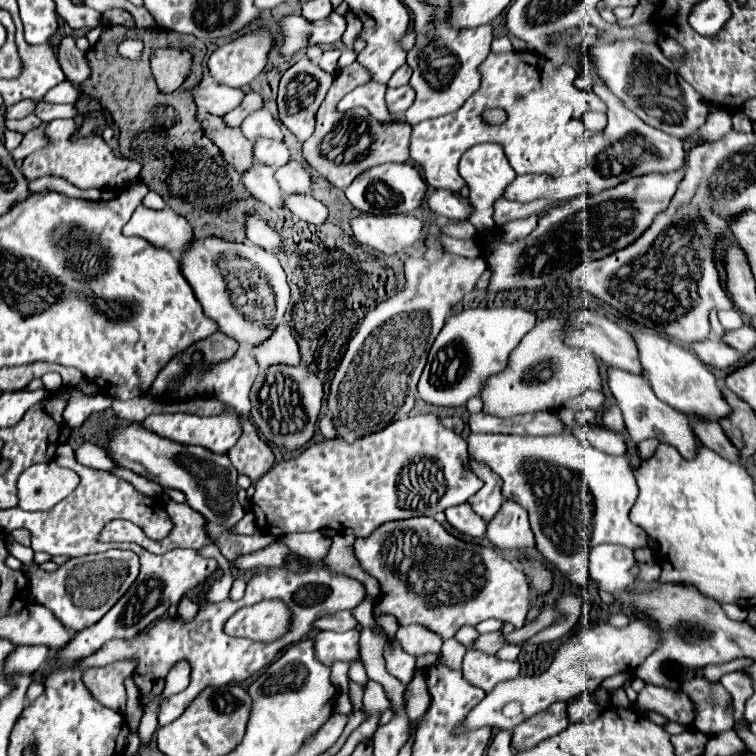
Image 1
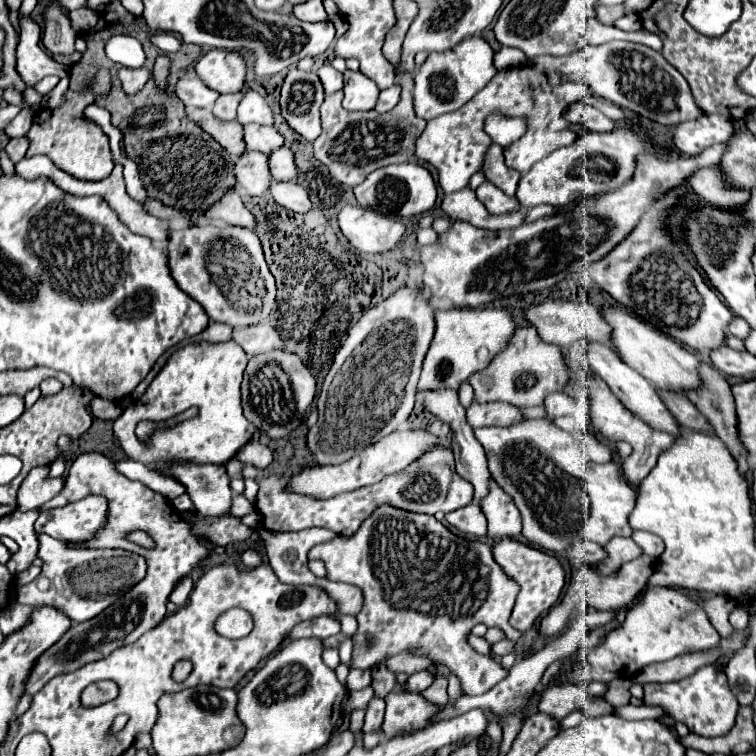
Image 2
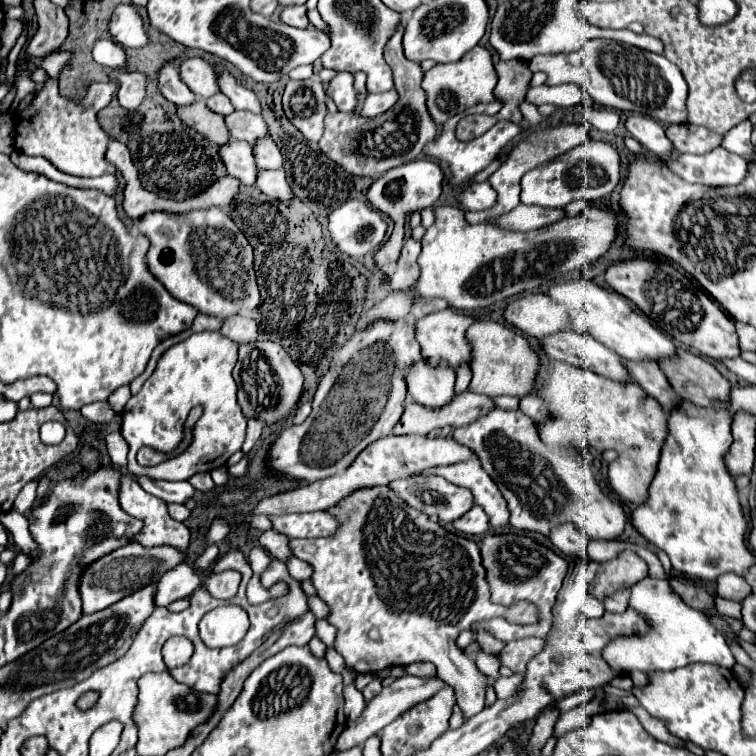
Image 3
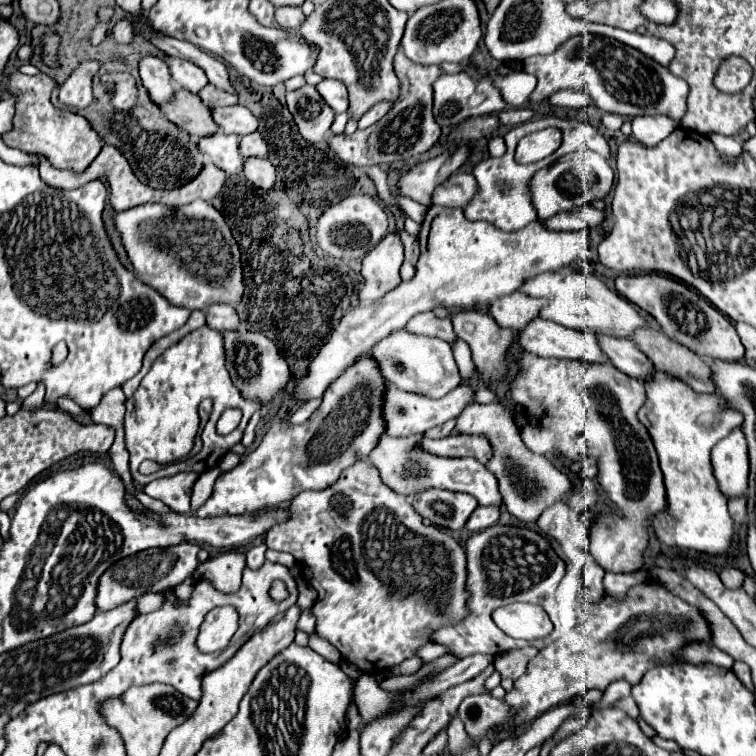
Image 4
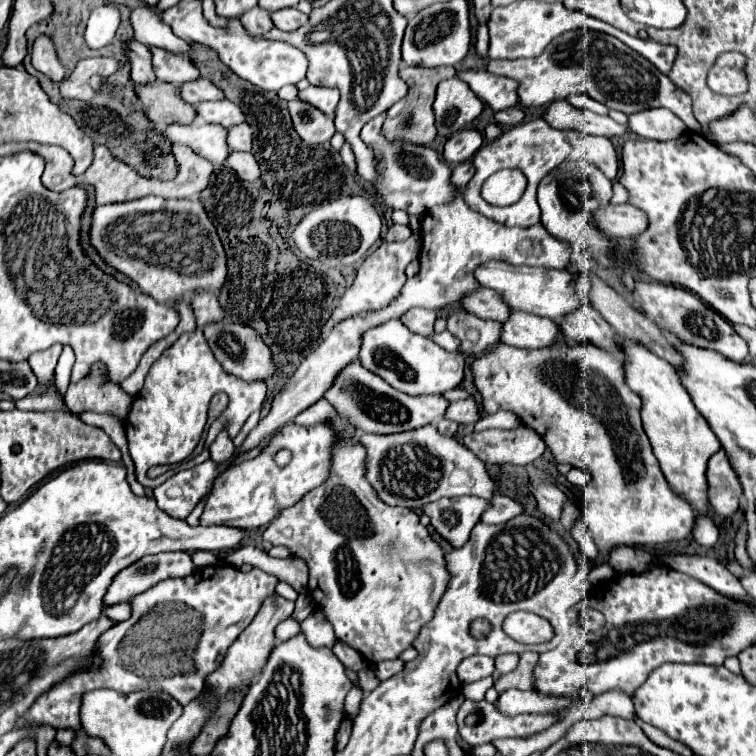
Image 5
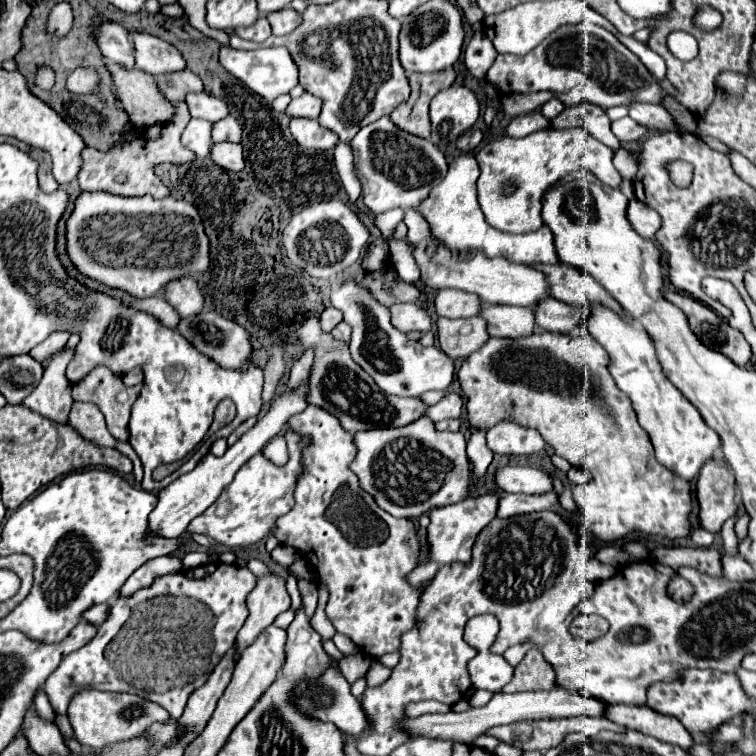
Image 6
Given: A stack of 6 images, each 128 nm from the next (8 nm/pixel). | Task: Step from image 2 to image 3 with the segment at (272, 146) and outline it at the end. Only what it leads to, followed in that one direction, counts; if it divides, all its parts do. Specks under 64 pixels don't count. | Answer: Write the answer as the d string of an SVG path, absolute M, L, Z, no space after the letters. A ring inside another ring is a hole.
M232 112L226 116L226 124L234 140L244 140L248 144L256 144L258 138L264 138L268 134L264 118L252 116L252 112Z

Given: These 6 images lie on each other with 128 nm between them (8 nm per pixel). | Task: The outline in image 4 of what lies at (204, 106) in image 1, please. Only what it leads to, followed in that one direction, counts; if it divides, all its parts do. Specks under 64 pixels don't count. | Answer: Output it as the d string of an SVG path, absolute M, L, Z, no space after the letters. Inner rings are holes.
M156 56L142 58L140 60L140 78L150 92L150 98L156 104L170 102L174 98L172 76L170 76L168 64L162 58L156 58Z

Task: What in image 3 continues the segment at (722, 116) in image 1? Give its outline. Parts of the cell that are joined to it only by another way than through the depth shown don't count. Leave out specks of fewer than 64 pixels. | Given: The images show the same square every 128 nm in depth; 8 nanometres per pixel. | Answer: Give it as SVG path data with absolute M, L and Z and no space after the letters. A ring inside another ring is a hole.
M672 124L668 126L668 138L674 144L676 152L688 152L688 154L704 154L722 142L722 136L718 132L712 132L704 126L696 124Z

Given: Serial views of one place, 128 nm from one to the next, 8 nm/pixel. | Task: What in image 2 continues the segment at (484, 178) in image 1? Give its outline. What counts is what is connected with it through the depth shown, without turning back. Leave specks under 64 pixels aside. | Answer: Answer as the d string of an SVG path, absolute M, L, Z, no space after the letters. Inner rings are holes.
M492 144L484 156L484 164L482 164L482 174L486 178L486 182L494 184L496 188L500 188L504 194L514 196L516 194L516 186L518 186L518 172L514 172L512 168L508 168L502 162L502 150L498 144Z

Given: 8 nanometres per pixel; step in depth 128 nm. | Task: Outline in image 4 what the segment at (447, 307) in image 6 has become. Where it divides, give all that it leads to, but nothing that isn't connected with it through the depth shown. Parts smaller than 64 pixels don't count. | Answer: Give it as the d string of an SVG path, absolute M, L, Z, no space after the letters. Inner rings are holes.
M514 292L512 296L502 296L500 300L492 302L490 314L502 328L522 330L532 320L540 316L540 310L546 306L546 300L532 298L524 292Z

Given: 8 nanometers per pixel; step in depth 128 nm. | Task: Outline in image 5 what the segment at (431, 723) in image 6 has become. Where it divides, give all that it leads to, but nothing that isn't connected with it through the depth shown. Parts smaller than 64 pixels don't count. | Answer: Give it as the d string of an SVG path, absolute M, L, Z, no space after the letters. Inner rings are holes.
M506 690L500 694L498 698L498 708L504 714L520 714L520 712L556 712L556 710L564 710L570 708L574 704L572 698L550 698L550 696L540 696L538 692L530 690Z

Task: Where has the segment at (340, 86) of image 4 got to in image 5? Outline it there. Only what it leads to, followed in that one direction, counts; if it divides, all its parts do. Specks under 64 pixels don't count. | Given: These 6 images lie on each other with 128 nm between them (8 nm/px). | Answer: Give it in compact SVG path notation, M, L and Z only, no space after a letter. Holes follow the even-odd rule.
M308 86L306 90L300 90L298 98L308 100L308 104L320 108L324 114L332 116L338 100L340 100L340 90L338 88L324 88L324 86Z

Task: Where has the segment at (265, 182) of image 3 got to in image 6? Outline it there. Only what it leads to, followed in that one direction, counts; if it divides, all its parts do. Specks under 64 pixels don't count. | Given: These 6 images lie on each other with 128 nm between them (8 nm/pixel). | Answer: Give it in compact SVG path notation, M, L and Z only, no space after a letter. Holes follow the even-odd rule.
M214 144L210 158L224 170L232 170L232 172L244 170L244 156L240 144Z

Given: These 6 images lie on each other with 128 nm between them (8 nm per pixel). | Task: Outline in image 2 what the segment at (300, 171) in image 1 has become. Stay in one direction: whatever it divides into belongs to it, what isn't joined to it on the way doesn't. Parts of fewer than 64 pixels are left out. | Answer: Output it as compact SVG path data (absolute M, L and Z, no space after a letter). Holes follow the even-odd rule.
M278 148L278 152L272 152L270 158L270 172L274 176L274 180L280 182L296 182L298 178L298 170L294 164L294 154L290 148Z

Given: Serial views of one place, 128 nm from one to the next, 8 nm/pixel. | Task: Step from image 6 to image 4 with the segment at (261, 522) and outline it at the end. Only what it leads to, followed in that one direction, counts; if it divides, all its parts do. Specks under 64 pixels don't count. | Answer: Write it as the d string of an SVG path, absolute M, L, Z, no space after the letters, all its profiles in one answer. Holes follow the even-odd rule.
M372 354L358 356L356 362L326 388L320 410L316 410L304 424L272 424L254 452L244 456L234 470L220 474L212 496L198 508L196 516L212 518L278 508L304 490L324 490L332 486L342 470L358 460L366 460L386 432L386 422L382 418L386 386L388 380L382 376ZM316 434L320 434L320 438L316 438Z

